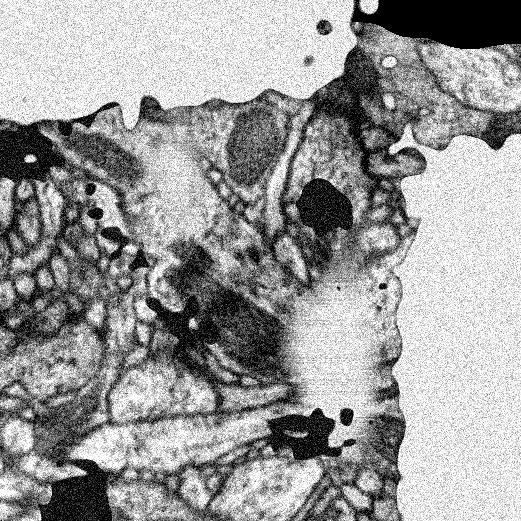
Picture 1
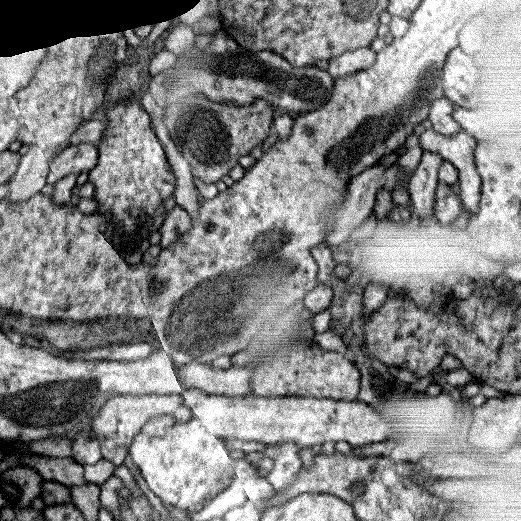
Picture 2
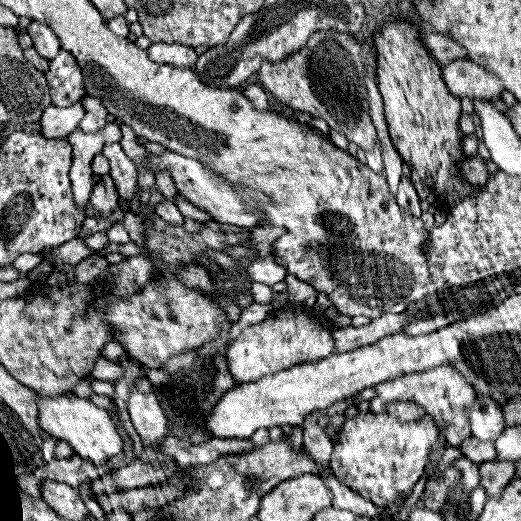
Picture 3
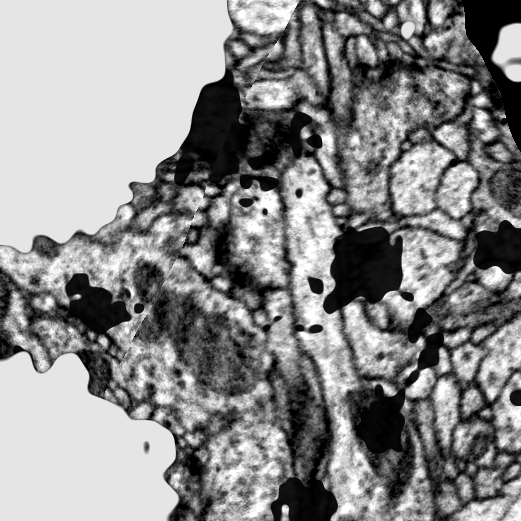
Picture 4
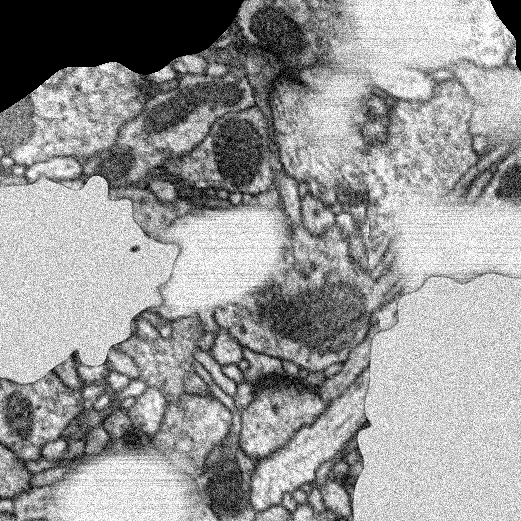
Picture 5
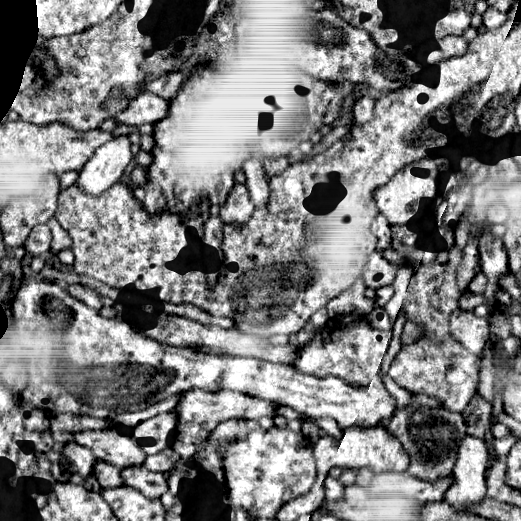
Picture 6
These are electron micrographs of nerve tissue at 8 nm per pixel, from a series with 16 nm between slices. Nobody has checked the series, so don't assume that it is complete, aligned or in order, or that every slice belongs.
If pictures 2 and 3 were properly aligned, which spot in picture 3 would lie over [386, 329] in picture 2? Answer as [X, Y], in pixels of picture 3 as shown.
[186, 310]

